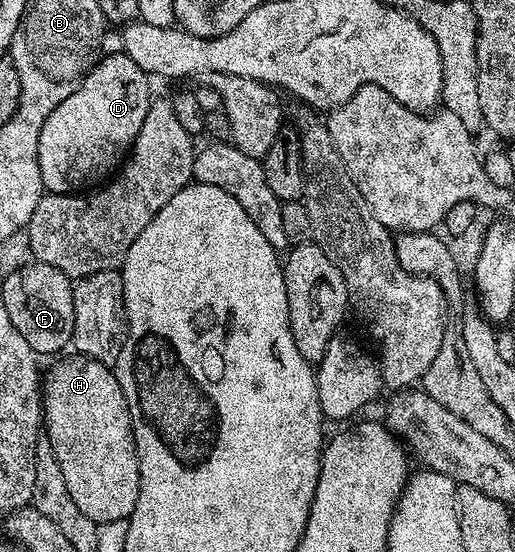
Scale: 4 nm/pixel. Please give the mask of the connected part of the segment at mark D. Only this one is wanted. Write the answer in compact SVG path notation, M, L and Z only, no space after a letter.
M116 50L113 56L105 55L89 72L87 78L46 118L42 138L38 138L38 166L42 182L49 193L76 194L87 184L99 185L119 169L127 157L138 130L146 118L150 103L149 77Z

